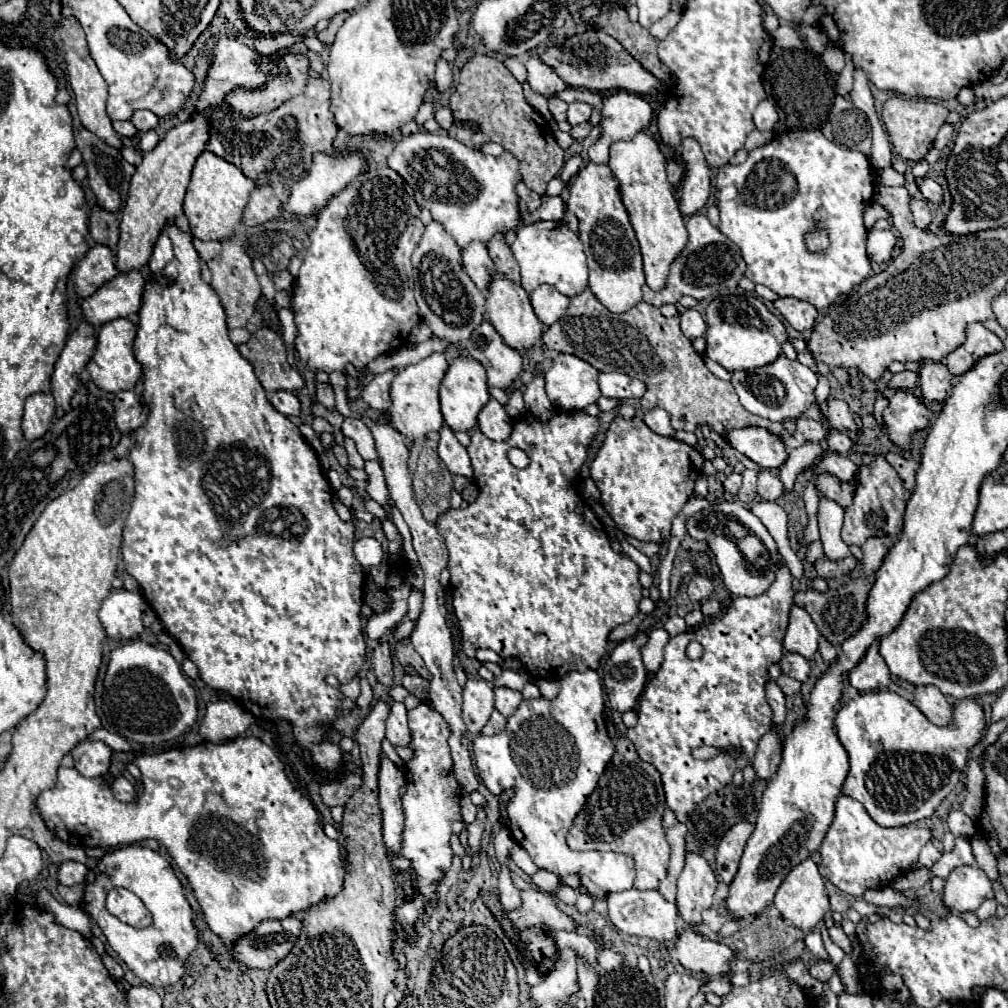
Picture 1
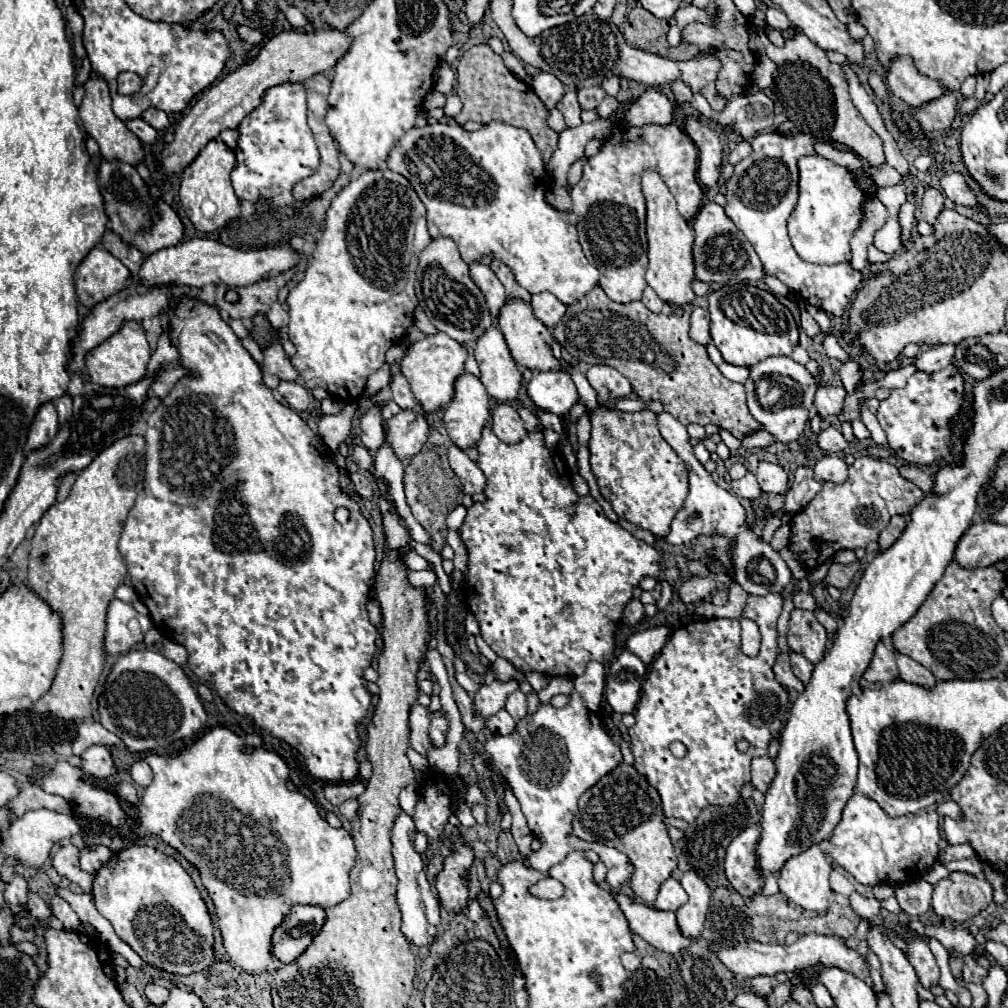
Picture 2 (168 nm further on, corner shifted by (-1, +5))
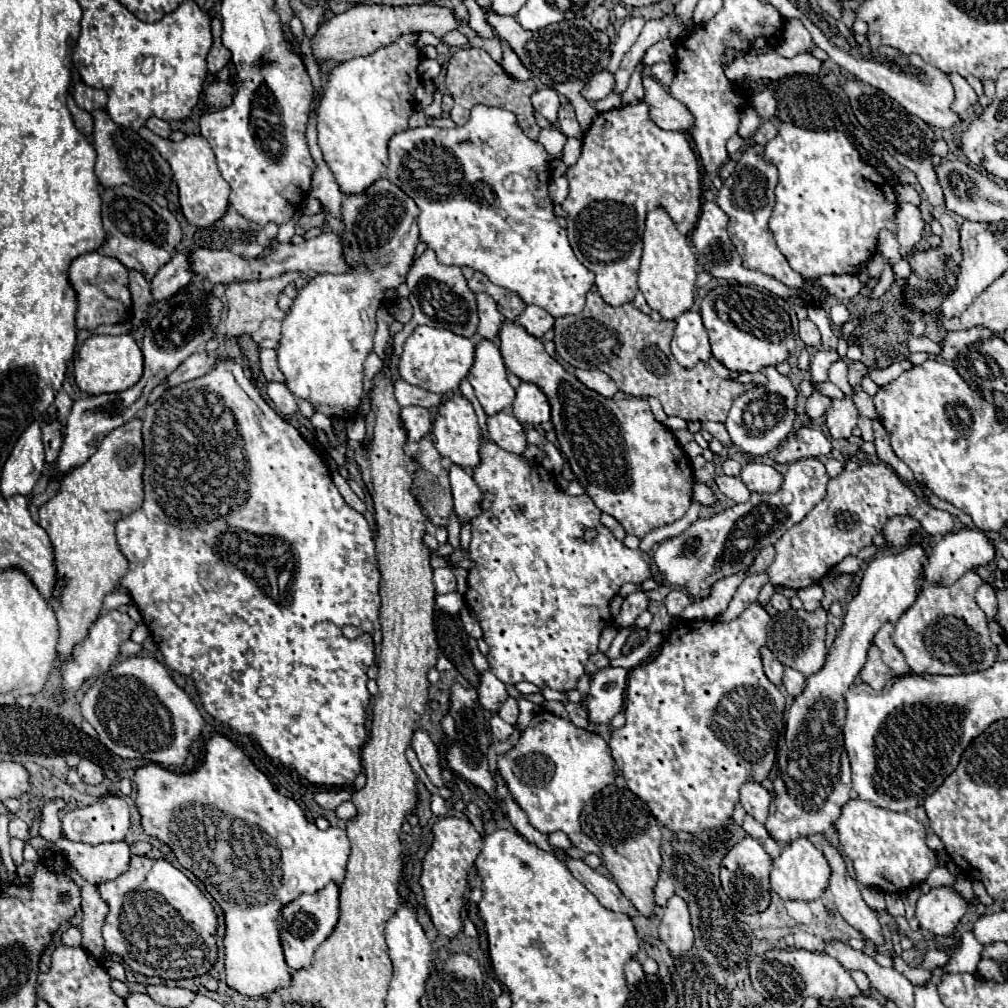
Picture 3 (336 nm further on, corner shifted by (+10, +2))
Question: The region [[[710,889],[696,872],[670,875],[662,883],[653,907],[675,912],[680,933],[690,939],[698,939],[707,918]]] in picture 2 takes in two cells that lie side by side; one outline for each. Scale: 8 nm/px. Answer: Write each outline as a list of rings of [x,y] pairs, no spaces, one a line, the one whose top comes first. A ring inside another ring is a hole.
[[[684,872],[678,874],[680,884],[686,894],[688,894],[688,901],[680,906],[678,910],[676,910],[676,919],[678,928],[680,928],[680,933],[684,934],[685,937],[690,939],[698,939],[700,937],[700,933],[702,929],[704,929],[704,923],[707,918],[707,913],[709,910],[709,902],[710,902],[710,889],[706,881],[703,878],[700,878],[696,872]]]
[[[676,874],[670,875],[668,880],[662,883],[658,897],[653,903],[653,907],[658,910],[676,912],[680,906],[688,901],[688,894],[682,888],[679,877]]]

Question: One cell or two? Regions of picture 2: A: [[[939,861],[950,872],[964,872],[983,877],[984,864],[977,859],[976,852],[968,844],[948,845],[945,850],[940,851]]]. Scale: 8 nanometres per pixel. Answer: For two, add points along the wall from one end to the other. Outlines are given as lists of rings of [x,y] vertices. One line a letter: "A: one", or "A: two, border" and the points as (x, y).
A: two, border (975, 857), (953, 859), (943, 863)

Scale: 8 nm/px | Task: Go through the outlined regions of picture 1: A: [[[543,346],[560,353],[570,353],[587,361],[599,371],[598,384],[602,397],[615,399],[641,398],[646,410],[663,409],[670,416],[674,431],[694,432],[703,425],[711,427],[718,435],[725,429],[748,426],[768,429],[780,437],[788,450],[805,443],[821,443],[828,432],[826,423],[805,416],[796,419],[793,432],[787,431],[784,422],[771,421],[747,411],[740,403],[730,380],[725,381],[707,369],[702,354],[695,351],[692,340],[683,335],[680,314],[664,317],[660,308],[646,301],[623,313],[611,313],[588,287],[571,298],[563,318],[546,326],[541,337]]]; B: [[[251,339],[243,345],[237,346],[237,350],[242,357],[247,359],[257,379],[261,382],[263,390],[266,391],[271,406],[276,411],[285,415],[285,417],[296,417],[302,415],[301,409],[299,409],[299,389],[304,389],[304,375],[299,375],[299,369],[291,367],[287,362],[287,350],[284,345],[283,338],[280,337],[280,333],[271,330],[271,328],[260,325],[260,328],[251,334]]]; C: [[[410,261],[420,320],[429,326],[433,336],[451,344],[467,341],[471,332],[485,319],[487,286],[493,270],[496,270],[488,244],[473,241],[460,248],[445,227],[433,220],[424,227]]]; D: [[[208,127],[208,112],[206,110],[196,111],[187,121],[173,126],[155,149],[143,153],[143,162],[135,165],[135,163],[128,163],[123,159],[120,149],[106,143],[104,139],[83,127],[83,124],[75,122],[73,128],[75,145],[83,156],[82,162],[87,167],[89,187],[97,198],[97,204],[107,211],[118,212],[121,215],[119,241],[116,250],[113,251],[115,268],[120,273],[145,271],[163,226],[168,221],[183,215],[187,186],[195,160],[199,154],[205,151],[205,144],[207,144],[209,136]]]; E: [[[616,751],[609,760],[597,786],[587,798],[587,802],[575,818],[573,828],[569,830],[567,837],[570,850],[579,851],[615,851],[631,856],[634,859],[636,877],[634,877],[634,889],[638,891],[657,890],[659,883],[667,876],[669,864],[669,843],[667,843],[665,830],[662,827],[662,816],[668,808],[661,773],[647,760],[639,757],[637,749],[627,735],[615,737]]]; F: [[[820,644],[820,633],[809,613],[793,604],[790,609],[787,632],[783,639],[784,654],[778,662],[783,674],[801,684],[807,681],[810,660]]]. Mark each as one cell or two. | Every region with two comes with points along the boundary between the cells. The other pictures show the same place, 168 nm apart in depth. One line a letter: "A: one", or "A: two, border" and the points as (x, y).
A: two, border (600, 372), (624, 372), (639, 378), (646, 386), (646, 390), (641, 398)
B: two, border (267, 393), (279, 389), (297, 393)
C: two, border (462, 248), (462, 265), (472, 282), (485, 294)
D: two, border (136, 165), (128, 189), (119, 212)
E: one
F: two, border (784, 652), (798, 652), (808, 659)

